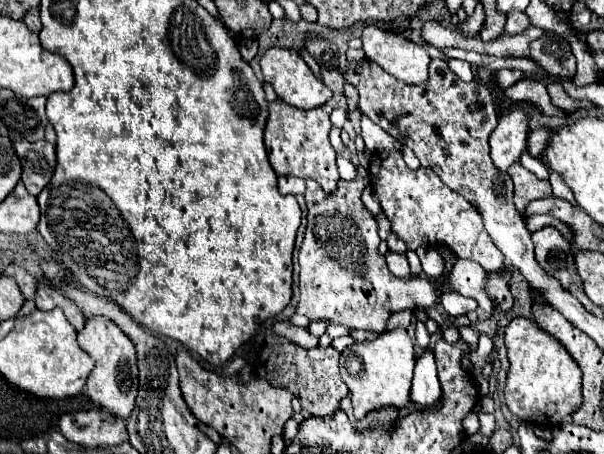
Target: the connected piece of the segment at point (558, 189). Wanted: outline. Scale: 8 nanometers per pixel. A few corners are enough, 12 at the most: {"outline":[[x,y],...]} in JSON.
{"outline":[[550,172],[552,194],[570,204],[576,204],[574,194],[560,180],[556,172]]}

